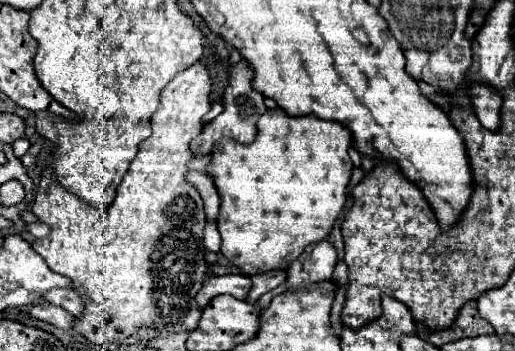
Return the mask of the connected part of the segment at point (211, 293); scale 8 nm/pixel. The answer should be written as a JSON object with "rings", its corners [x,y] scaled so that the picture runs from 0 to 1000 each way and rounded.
{"rings":[[[439,781],[439,786],[412,786],[396,803],[388,832],[381,838],[381,860],[396,877],[416,843],[423,838],[447,838],[462,855],[478,855],[482,832],[489,821],[489,803],[474,781]]]}

